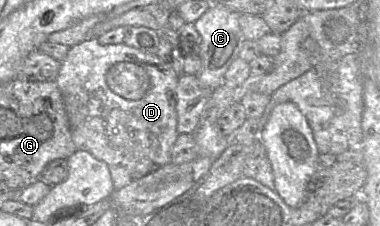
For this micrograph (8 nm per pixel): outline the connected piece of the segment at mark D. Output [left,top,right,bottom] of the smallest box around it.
[55,38,178,190]

